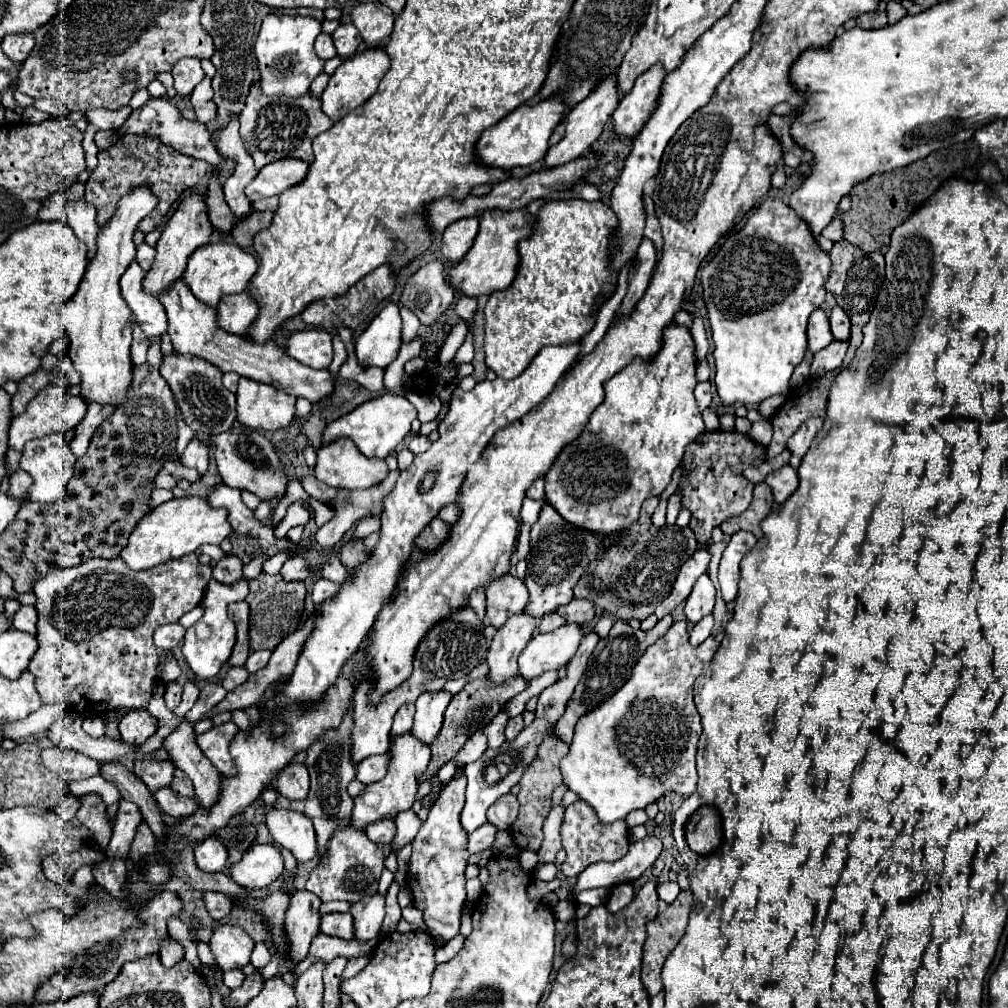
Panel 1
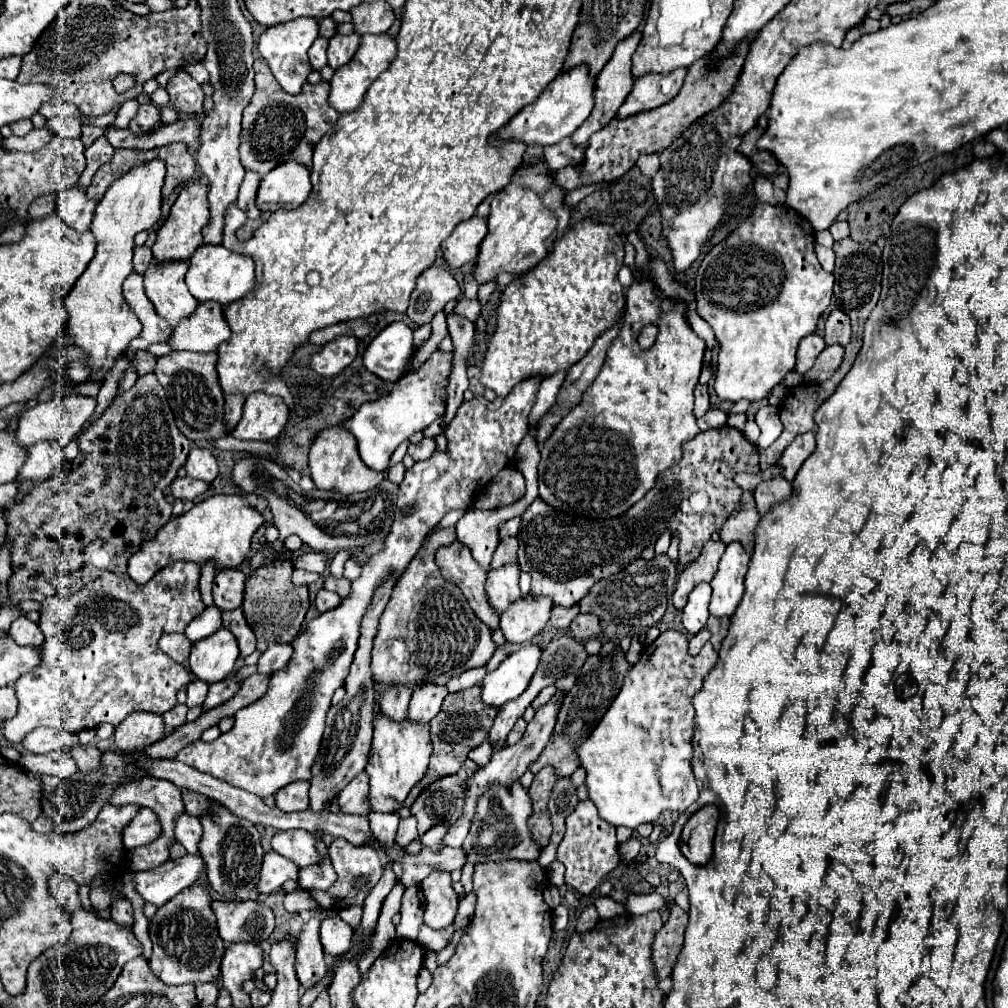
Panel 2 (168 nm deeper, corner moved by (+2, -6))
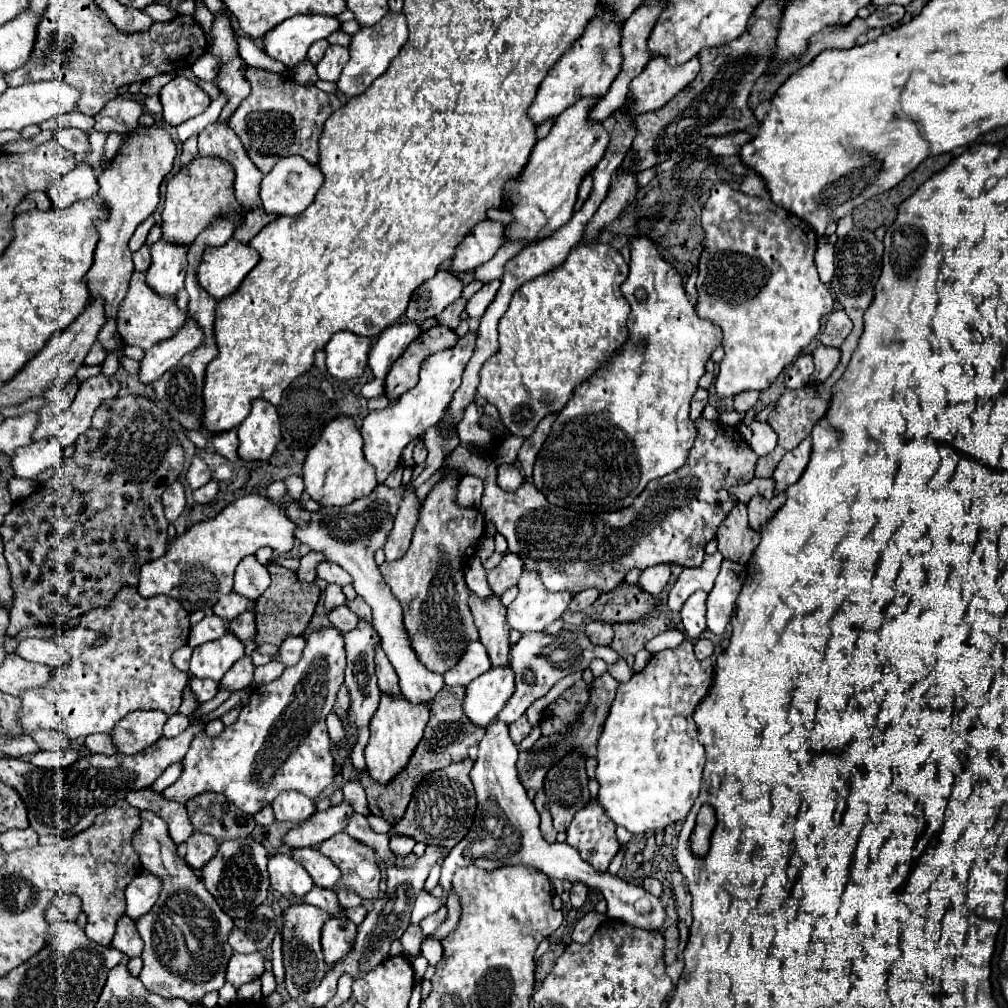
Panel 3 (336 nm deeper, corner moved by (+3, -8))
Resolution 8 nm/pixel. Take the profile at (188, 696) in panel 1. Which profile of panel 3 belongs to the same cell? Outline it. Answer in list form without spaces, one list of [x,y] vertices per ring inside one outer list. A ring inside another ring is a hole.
[[[192,678],[190,688],[198,696],[200,702],[208,702],[218,694],[218,682],[212,682],[208,678],[204,678],[204,680],[202,678]]]

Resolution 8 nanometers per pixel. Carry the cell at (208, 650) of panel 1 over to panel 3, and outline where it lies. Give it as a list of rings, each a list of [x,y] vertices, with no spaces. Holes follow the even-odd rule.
[[[226,634],[224,638],[194,648],[190,660],[190,674],[196,678],[212,678],[218,682],[242,656],[244,644],[236,636]]]

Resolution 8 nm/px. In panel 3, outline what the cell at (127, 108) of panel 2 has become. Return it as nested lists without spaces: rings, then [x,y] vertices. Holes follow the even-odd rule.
[[[110,134],[108,136],[108,140],[106,140],[106,146],[104,146],[104,160],[108,162],[108,160],[112,160],[116,154],[118,154],[118,150],[120,150],[120,144],[122,142],[122,136],[120,134]]]

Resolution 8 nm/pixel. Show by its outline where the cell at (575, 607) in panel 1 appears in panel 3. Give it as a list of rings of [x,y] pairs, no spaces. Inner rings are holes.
[[[588,622],[584,632],[590,638],[590,642],[598,644],[598,646],[610,646],[610,642],[614,638],[614,630],[606,622]]]

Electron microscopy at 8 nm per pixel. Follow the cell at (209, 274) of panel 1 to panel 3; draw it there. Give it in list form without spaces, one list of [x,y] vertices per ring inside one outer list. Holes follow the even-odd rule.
[[[230,238],[224,246],[204,250],[202,264],[198,266],[198,282],[212,298],[226,298],[242,284],[258,260],[260,254],[254,248]]]

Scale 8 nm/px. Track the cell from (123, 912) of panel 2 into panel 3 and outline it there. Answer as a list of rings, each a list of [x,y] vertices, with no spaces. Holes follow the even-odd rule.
[[[126,916],[120,918],[112,946],[116,950],[120,950],[126,958],[134,958],[134,956],[142,954],[142,938],[136,930],[136,924],[130,918],[126,918]]]

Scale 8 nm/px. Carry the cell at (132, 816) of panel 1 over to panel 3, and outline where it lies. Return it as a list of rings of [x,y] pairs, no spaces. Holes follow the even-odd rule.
[[[140,812],[140,830],[134,836],[134,848],[140,854],[142,868],[150,874],[156,874],[162,880],[162,890],[156,906],[148,914],[144,914],[138,922],[138,934],[144,940],[144,968],[140,972],[140,980],[146,990],[152,994],[158,994],[162,998],[184,998],[188,1004],[200,1004],[202,996],[220,990],[224,986],[224,976],[226,976],[226,966],[232,956],[232,948],[228,946],[228,934],[232,932],[232,918],[224,914],[224,910],[214,902],[212,894],[204,890],[204,884],[196,872],[176,854],[176,844],[172,844],[172,838],[168,836],[168,826],[166,822],[154,814],[154,812]]]

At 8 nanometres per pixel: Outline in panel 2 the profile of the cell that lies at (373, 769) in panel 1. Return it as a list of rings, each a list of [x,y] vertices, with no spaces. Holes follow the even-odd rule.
[[[361,772],[355,776],[353,782],[349,782],[341,792],[339,792],[339,806],[341,812],[347,814],[369,814],[369,806],[365,804],[365,796],[369,792],[369,774]]]

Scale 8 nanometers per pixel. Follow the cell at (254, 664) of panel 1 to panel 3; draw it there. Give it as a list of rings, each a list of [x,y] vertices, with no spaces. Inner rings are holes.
[[[290,636],[282,642],[280,646],[280,656],[274,658],[278,662],[284,662],[286,666],[294,666],[300,658],[302,658],[302,650],[306,646],[306,638],[304,636]]]

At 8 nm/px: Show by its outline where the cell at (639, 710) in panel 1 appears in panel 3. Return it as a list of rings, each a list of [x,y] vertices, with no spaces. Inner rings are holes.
[[[684,640],[678,648],[652,654],[646,668],[630,678],[628,684],[620,684],[616,698],[606,718],[602,736],[598,740],[598,768],[596,780],[600,782],[598,802],[606,808],[610,820],[624,826],[632,834],[644,834],[646,830],[658,830],[670,822],[684,820],[698,798],[702,768],[706,764],[704,748],[698,742],[698,730],[692,720],[694,708],[708,694],[712,686],[712,662],[698,660],[694,656],[694,644]]]

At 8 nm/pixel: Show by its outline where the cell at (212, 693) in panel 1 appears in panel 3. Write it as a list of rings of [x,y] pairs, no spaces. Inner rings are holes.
[[[244,654],[244,656],[226,672],[226,676],[222,678],[220,686],[222,686],[222,688],[230,688],[230,690],[234,690],[234,692],[236,692],[236,690],[242,690],[242,688],[250,686],[252,676],[254,676],[254,670],[256,670],[256,666],[254,666],[252,658]]]

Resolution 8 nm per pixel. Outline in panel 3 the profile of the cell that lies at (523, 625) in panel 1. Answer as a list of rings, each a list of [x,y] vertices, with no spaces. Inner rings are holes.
[[[524,568],[520,574],[518,586],[518,596],[516,600],[508,606],[508,624],[510,628],[518,632],[542,632],[548,624],[558,620],[570,600],[574,598],[572,592],[548,592],[544,584],[540,582],[540,576],[536,570]]]

